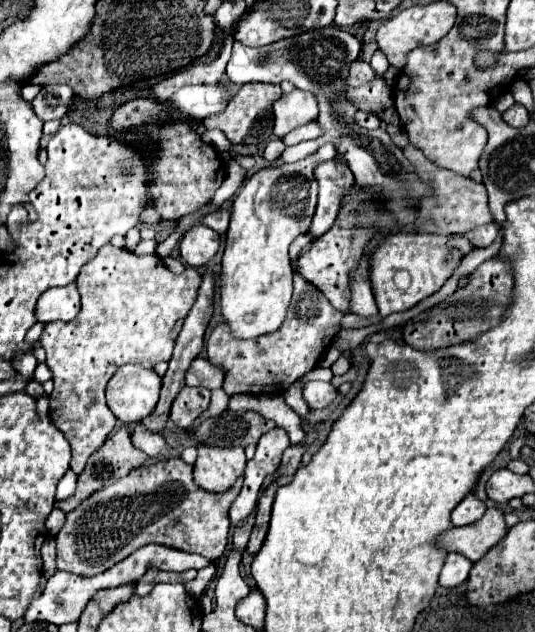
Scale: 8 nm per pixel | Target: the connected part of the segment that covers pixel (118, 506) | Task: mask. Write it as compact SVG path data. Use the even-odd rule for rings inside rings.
M181 458L161 460L151 466L141 466L137 470L131 470L126 477L115 482L113 486L91 494L81 506L69 512L65 526L55 536L57 568L65 572L81 574L81 576L101 574L103 570L121 562L123 558L127 558L129 554L133 554L137 548L145 544L163 544L163 546L177 548L183 552L201 554L209 560L217 560L225 552L225 546L227 546L229 506L237 498L241 488L243 488L243 476L237 478L233 488L221 494L213 494L203 488L197 488L197 484L193 482L193 466L189 466Z

